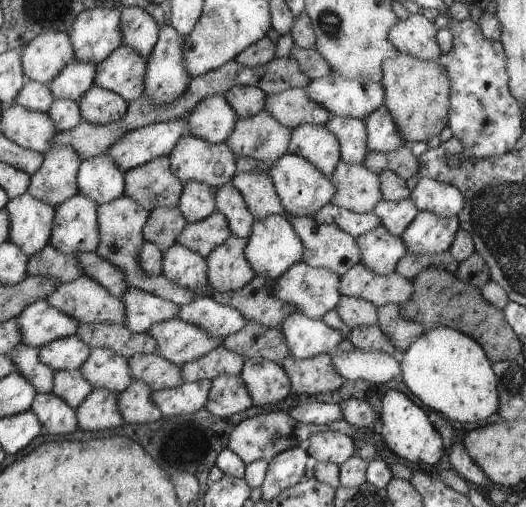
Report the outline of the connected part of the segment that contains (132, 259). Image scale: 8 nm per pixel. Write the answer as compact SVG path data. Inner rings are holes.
M124 194L107 204L98 206L98 229L100 230L100 244L96 253L113 263L116 267L122 268L126 275L126 282L129 288L138 288L154 294L169 302L182 307L196 296L196 291L186 290L183 287L170 283L169 280L160 277L154 278L147 274L141 267L141 250L144 247L143 230L150 218L150 212L140 207L138 203Z

